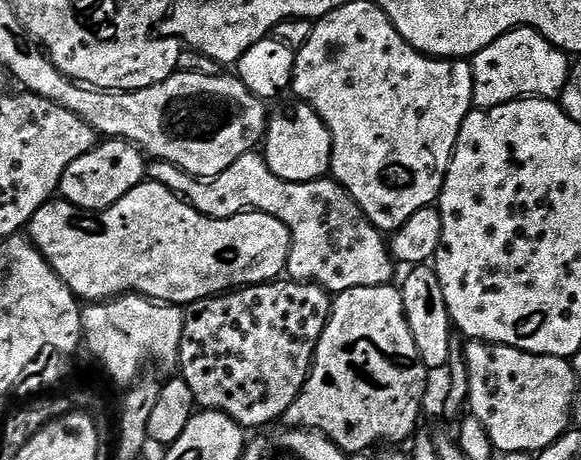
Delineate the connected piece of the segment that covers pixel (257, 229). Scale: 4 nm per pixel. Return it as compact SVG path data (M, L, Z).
M145 182L139 184L126 198L114 202L105 212L81 212L73 204L67 204L63 198L53 199L51 202L43 204L34 214L34 218L28 223L27 235L33 244L39 248L40 253L46 258L46 262L62 278L62 282L67 288L84 302L107 302L115 300L117 296L135 294L146 296L149 300L157 301L161 304L173 306L187 306L196 304L200 300L209 300L212 296L218 296L225 292L247 288L254 284L270 284L285 275L288 267L288 259L292 250L292 235L290 230L282 222L271 218L233 218L231 220L209 220L198 210L194 210L187 202L175 196L169 188L161 184Z

